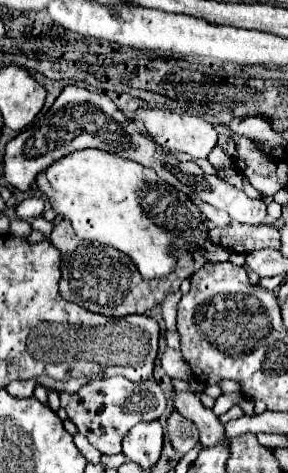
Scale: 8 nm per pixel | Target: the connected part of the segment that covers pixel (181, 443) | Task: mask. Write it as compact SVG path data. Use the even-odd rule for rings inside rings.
M173 412L167 418L167 434L171 438L173 448L181 456L187 454L189 450L193 450L199 444L199 430L197 430L197 426L191 420L187 420L183 414L179 414L179 412Z

